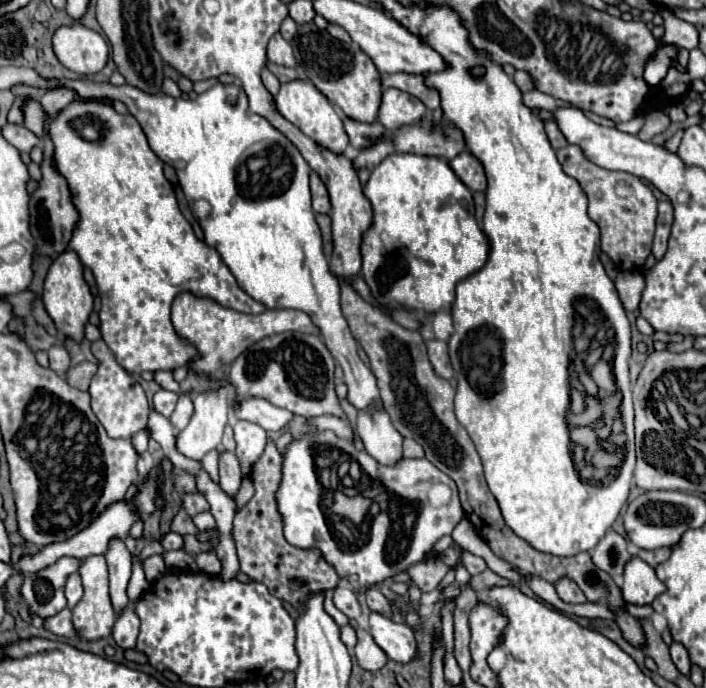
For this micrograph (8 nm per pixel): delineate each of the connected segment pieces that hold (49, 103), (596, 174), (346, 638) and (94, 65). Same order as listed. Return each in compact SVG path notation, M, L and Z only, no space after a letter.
M57 88L57 90L47 90L41 98L39 104L45 110L47 118L55 118L67 104L71 104L75 100L75 92L65 90L65 88Z
M565 146L557 150L557 160L563 172L579 182L589 200L589 216L601 230L601 250L613 260L619 270L641 270L651 254L657 198L641 178L629 172L611 172L589 162L579 146Z
M347 624L347 626L341 628L341 640L343 640L343 644L353 652L353 648L355 648L355 644L357 644L357 632L355 632L355 628L353 628L351 624Z
M83 24L59 28L53 36L53 50L63 66L81 76L93 76L109 62L109 46L103 36Z

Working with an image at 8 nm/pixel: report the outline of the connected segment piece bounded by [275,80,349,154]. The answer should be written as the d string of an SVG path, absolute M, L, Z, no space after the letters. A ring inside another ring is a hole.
M295 80L295 82L283 84L279 94L275 96L275 102L277 102L277 110L291 124L295 124L305 136L315 140L319 146L323 146L323 148L327 148L327 150L331 150L335 154L343 154L345 148L349 146L347 134L343 130L341 116L335 112L333 104L309 80Z

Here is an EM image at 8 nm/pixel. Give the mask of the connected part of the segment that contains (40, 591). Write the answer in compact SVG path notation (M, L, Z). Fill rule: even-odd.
M63 556L55 564L27 576L21 586L21 596L29 610L41 618L55 616L59 610L63 610L67 606L67 598L63 594L67 576L77 572L79 564L79 558Z

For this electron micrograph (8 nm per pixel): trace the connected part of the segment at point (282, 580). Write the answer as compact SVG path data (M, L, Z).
M269 440L265 454L259 458L259 462L253 466L253 484L255 484L255 496L251 502L235 514L233 522L233 538L237 544L237 554L241 562L241 570L257 582L263 582L273 596L277 596L283 602L289 602L299 612L303 610L303 600L317 590L329 590L339 584L339 576L331 564L323 560L323 554L317 548L295 548L291 546L283 536L283 520L277 510L275 492L279 488L281 480L281 462L283 456L275 448L275 444Z

